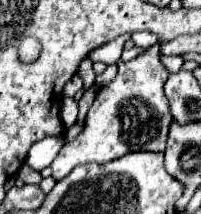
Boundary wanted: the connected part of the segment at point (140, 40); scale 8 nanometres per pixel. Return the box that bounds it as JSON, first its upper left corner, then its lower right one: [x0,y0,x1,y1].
[131,31,158,48]

